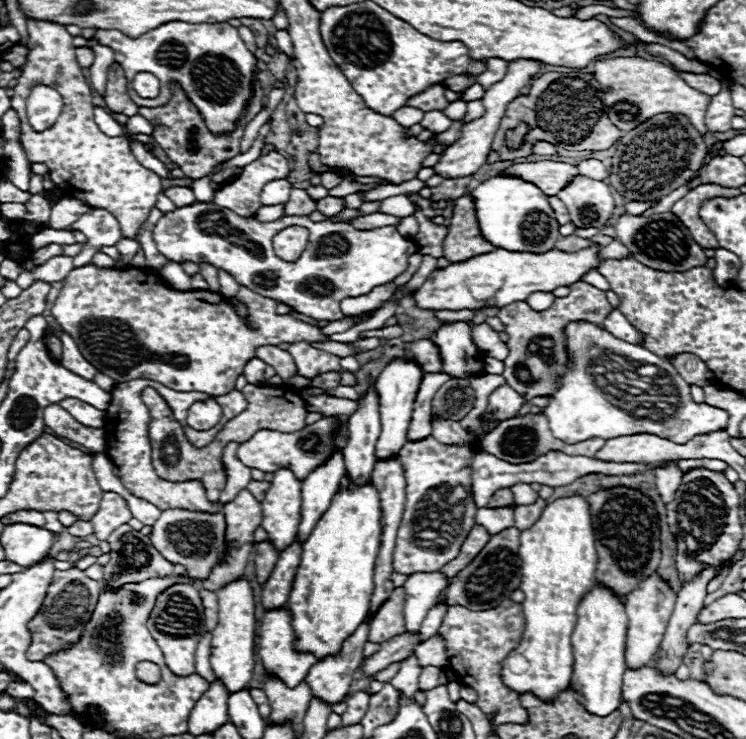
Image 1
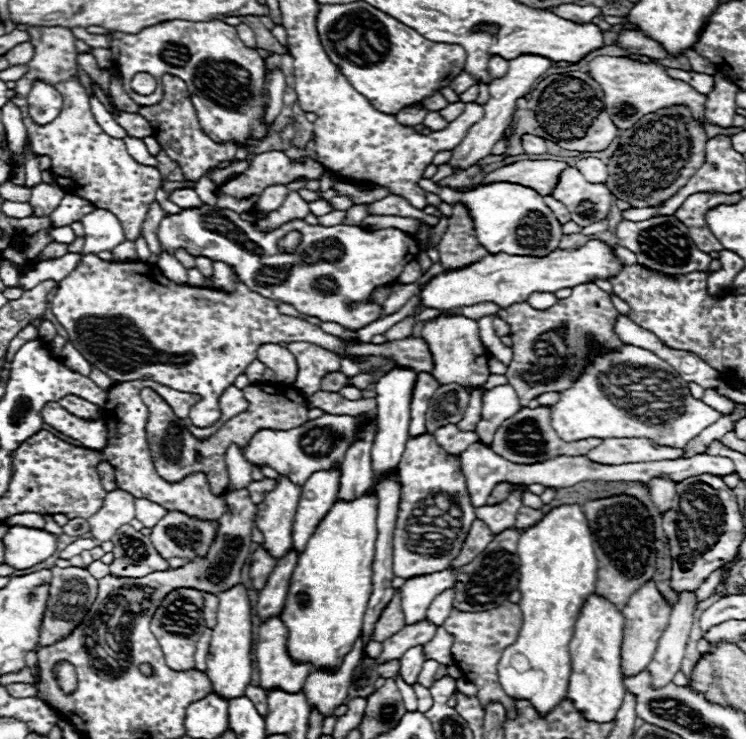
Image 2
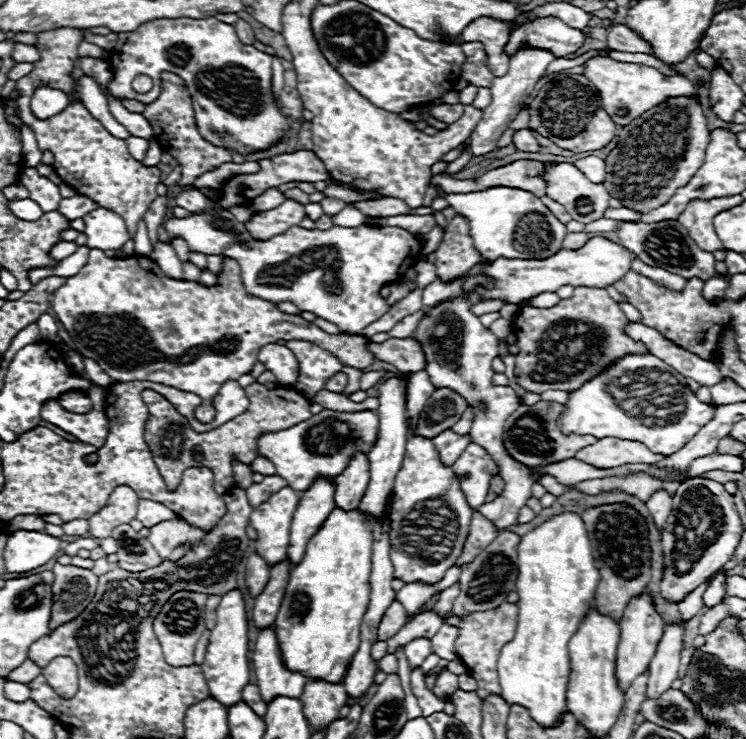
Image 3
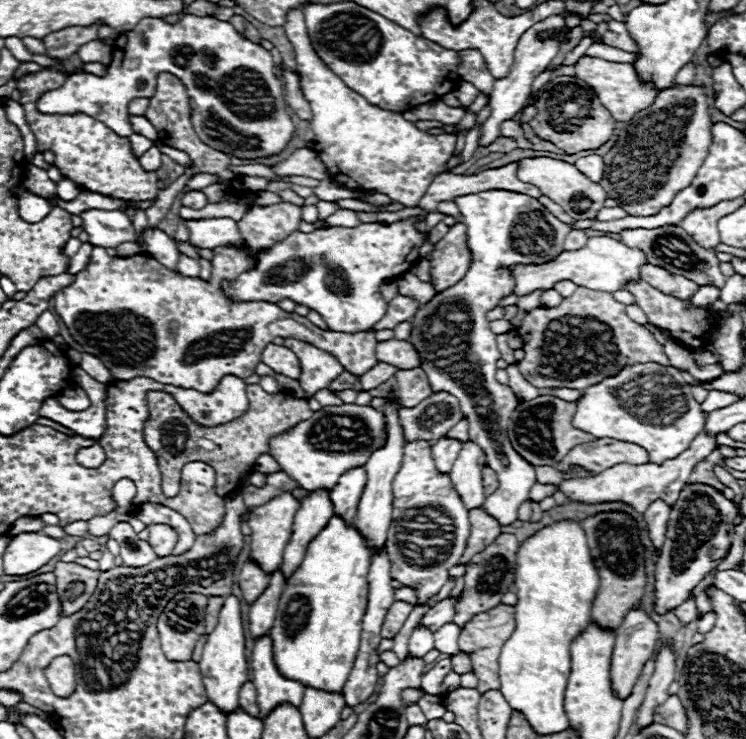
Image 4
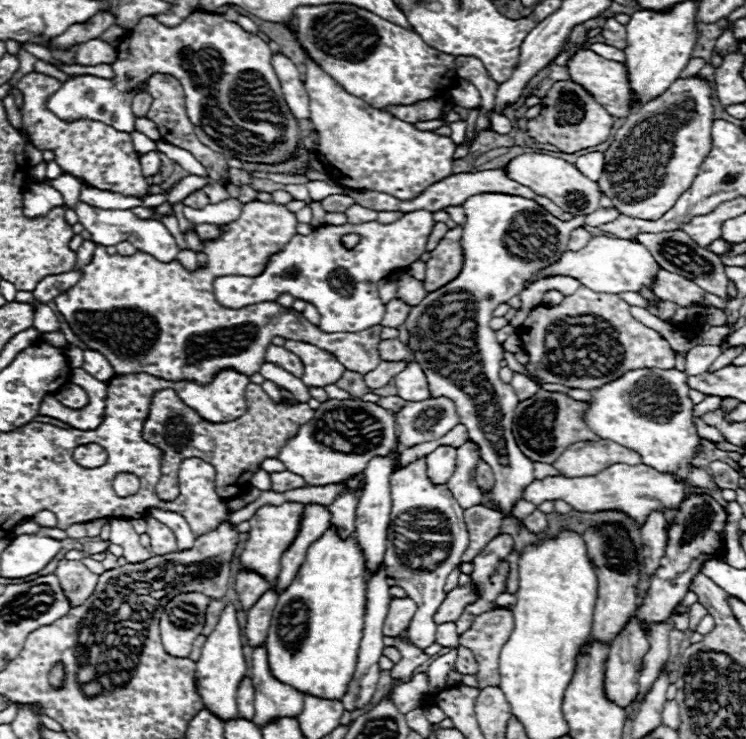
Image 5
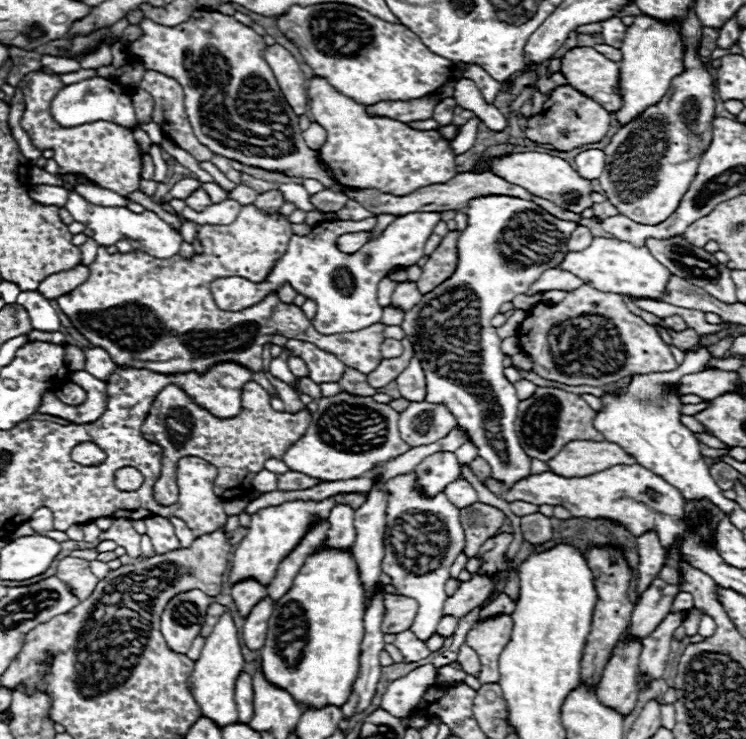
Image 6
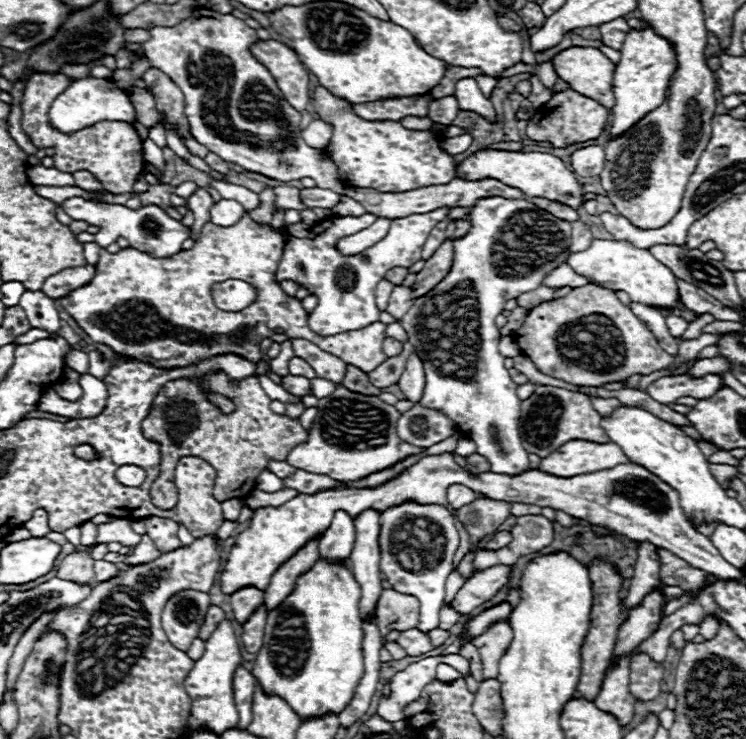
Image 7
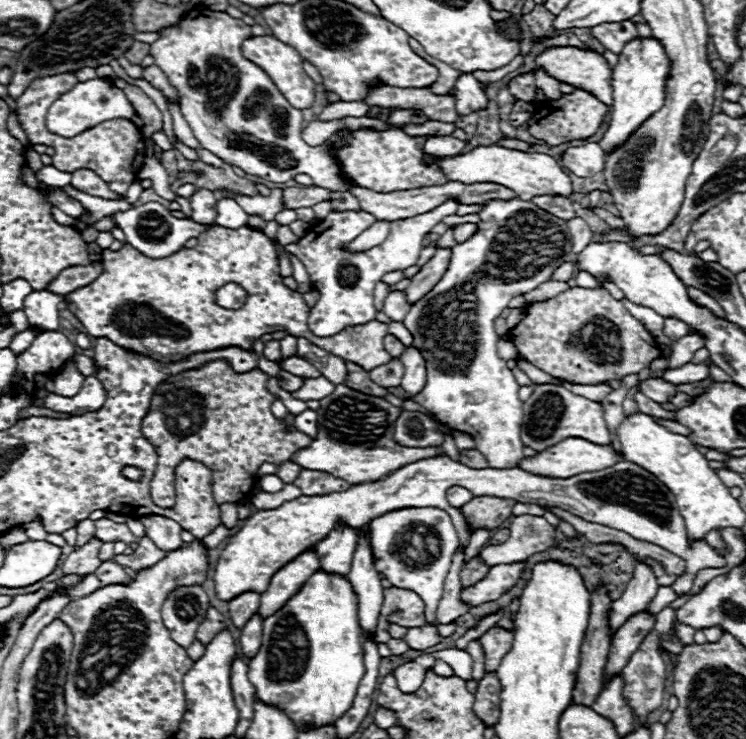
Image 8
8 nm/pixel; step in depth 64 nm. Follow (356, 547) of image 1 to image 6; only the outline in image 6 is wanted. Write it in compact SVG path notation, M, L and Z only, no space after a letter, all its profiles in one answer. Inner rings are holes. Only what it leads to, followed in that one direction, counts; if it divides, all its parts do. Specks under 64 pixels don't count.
M320 548L306 560L288 594L274 604L266 642L260 650L264 678L292 694L304 710L346 704L356 672L360 672L362 618L364 588L350 548L344 552Z

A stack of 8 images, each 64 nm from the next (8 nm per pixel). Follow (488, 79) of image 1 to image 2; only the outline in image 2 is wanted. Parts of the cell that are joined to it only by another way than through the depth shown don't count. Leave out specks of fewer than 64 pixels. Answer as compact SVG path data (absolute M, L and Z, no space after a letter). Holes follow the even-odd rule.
M492 56L492 60L488 60L488 72L493 78L501 78L508 70L508 60L504 60L502 56Z

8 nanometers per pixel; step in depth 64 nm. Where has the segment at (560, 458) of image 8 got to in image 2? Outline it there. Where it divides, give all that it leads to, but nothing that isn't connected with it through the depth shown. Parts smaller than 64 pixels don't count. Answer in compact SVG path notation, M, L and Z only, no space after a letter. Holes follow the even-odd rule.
M604 438L598 448L592 448L586 458L598 464L626 464L626 462L656 462L680 458L682 450L654 448L646 438Z

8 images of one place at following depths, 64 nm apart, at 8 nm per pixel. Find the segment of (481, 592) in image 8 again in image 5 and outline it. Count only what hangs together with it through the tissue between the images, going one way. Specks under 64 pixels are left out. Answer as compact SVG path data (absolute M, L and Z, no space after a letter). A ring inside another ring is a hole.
M468 582L466 586L458 586L458 588L454 588L452 592L448 592L448 596L444 598L444 602L442 602L442 606L438 608L438 612L436 612L436 624L442 624L442 622L448 622L448 620L456 620L462 612L464 612L464 608L468 606L468 604L472 604L472 602L476 602L478 600L478 592L476 592L476 586L472 584L472 582Z

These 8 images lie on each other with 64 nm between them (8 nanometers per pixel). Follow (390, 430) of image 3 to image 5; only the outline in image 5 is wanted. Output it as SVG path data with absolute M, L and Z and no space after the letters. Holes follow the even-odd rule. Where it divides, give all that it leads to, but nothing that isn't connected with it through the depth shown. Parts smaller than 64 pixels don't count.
M376 456L368 462L368 468L364 470L364 490L360 494L360 502L356 508L356 542L360 544L360 550L366 558L366 568L368 568L368 576L372 576L378 566L384 560L384 552L386 552L386 532L388 532L388 524L390 524L390 506L392 506L392 498L390 498L390 476L394 472L394 460L392 458L382 458Z

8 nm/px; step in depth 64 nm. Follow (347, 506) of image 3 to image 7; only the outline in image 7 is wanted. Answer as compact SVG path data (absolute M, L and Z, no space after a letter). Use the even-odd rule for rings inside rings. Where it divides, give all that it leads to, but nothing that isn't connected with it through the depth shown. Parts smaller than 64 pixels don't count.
M336 512L332 518L330 528L324 532L324 536L320 538L320 556L324 556L324 560L348 560L348 556L352 554L354 548L354 540L356 540L356 532L354 532L354 522L346 512Z

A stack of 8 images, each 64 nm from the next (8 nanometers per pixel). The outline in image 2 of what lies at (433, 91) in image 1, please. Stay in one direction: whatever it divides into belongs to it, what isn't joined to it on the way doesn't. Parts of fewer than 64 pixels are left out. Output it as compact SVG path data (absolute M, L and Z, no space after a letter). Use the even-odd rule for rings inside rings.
M440 92L432 94L430 98L422 100L420 104L422 104L426 110L442 110L442 108L446 108L446 106L448 106L448 102L442 98L442 94L440 94Z

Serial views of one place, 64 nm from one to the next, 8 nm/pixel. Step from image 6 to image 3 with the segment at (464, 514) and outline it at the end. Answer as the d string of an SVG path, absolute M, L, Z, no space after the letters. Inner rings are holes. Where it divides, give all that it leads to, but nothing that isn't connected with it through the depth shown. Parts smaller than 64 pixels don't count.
M474 512L472 528L470 528L468 540L464 544L464 552L462 552L460 560L456 560L456 566L472 562L496 536L498 536L498 528L488 518L484 518L480 512Z

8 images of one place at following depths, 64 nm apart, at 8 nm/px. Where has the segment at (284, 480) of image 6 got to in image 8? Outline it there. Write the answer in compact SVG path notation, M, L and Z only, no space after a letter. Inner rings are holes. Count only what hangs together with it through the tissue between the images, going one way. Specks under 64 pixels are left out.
M302 470L300 476L294 480L294 484L306 496L320 496L326 492L344 492L350 488L346 480L340 480L328 472L312 472L312 470Z

